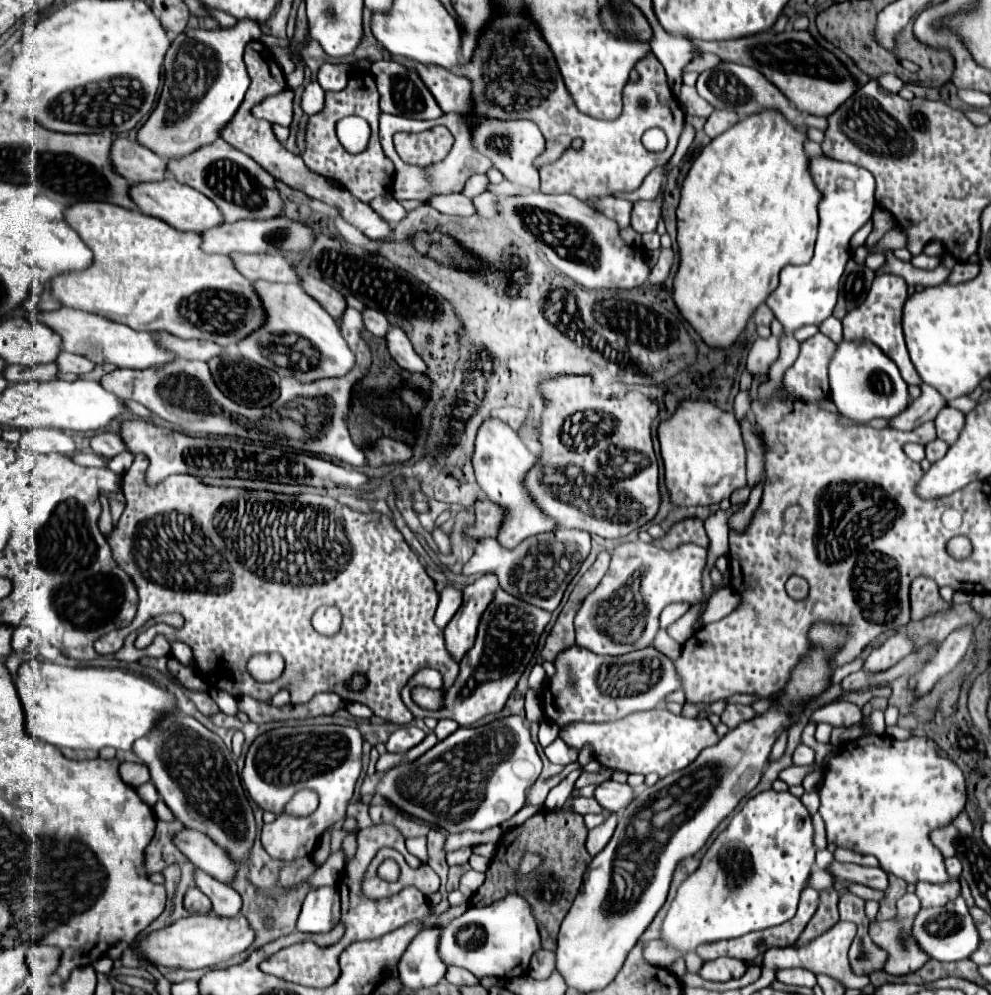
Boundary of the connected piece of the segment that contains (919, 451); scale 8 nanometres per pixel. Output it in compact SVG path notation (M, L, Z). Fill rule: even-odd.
M906 443L906 445L904 445L904 453L906 453L912 461L920 463L920 461L924 459L924 445L918 445L918 443Z

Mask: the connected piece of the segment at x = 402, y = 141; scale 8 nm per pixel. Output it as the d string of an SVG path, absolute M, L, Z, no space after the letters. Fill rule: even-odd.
M434 127L422 133L396 133L394 145L402 161L414 165L432 165L442 161L454 139L446 127Z

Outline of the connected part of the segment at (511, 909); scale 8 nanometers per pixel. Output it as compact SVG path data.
M510 893L498 901L494 901L488 907L468 907L460 917L448 923L446 931L442 931L442 945L440 955L446 961L446 965L456 965L462 969L472 971L476 977L498 977L498 979L512 979L528 973L530 957L540 947L540 933L536 927L536 919L532 915L530 903L520 893Z

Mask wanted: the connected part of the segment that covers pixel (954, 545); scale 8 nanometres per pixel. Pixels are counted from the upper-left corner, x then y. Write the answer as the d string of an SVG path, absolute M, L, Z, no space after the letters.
M954 537L947 543L946 550L956 559L964 559L972 552L972 546L967 537Z

